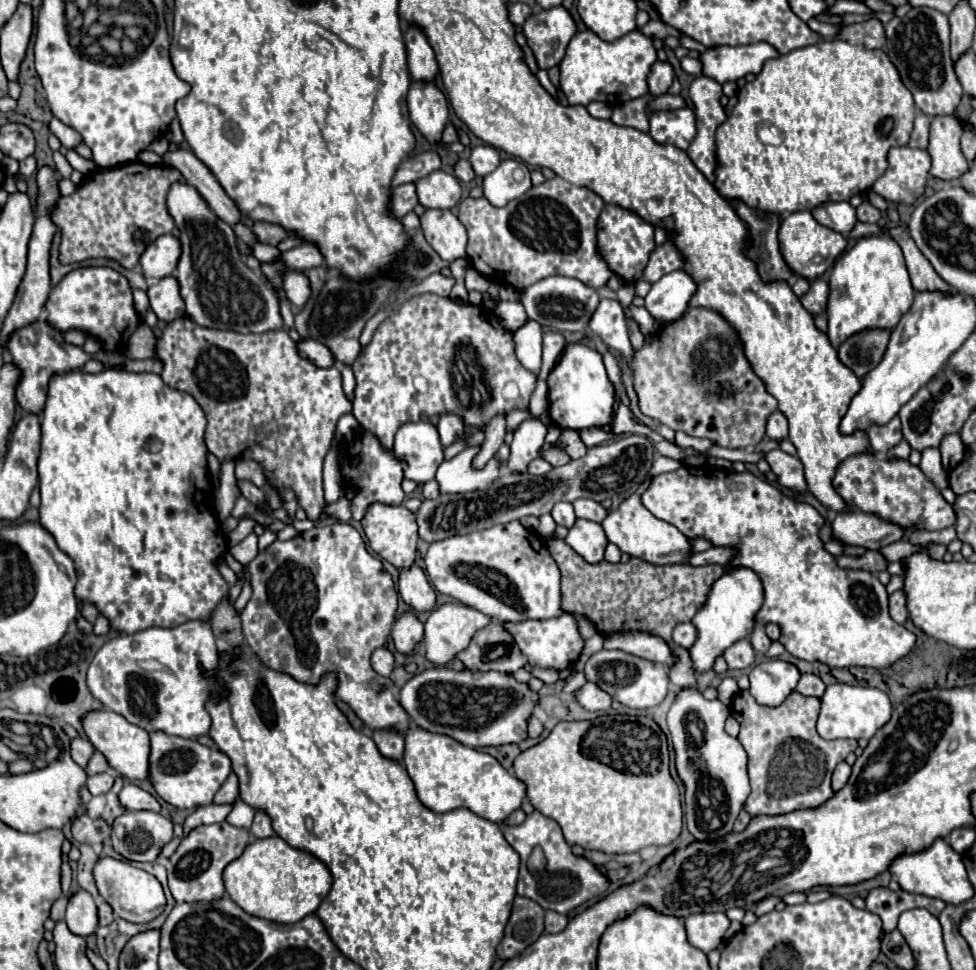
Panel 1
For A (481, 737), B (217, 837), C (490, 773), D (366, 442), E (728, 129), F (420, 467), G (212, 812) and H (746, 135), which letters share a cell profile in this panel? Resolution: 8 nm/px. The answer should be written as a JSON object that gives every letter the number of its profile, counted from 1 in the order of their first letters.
{"A":1,"B":2,"C":3,"D":4,"E":5,"F":6,"G":7,"H":5}

